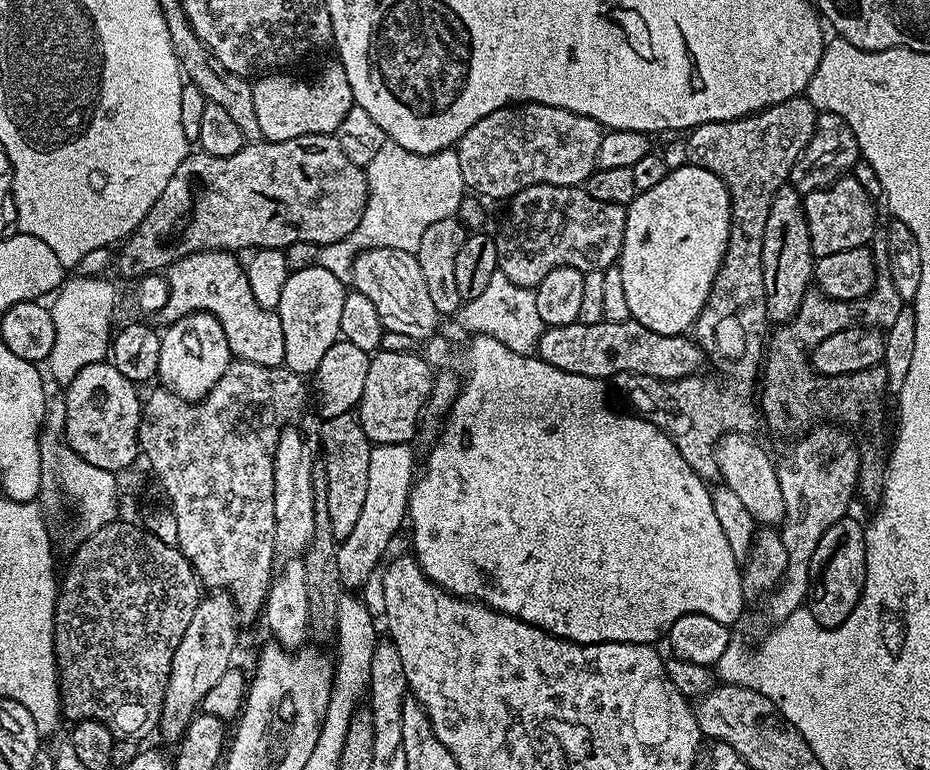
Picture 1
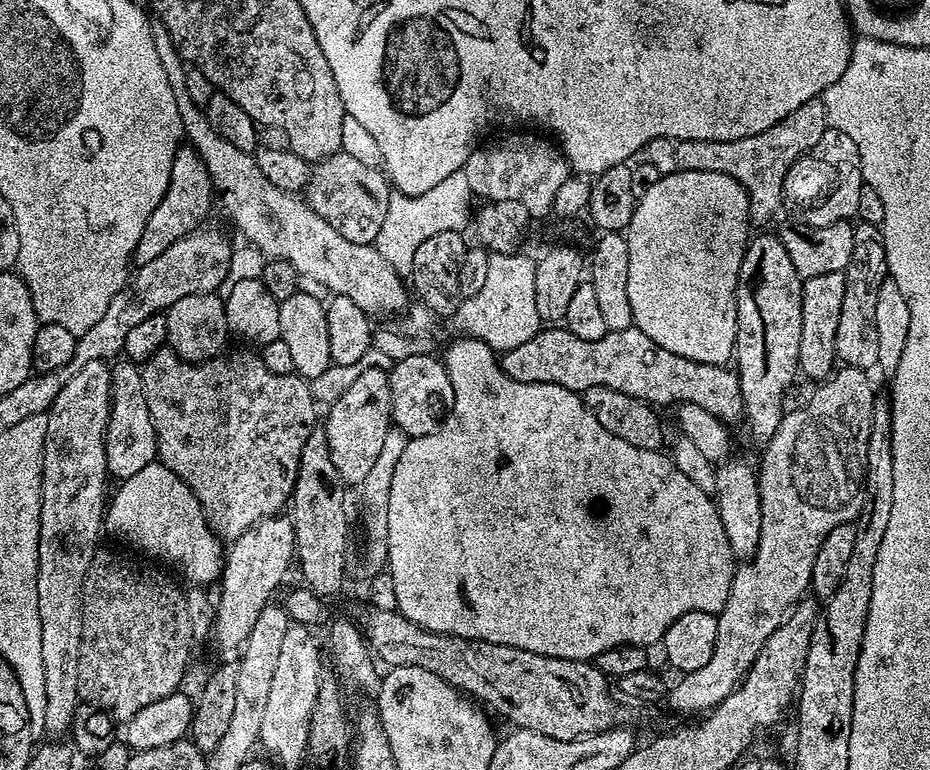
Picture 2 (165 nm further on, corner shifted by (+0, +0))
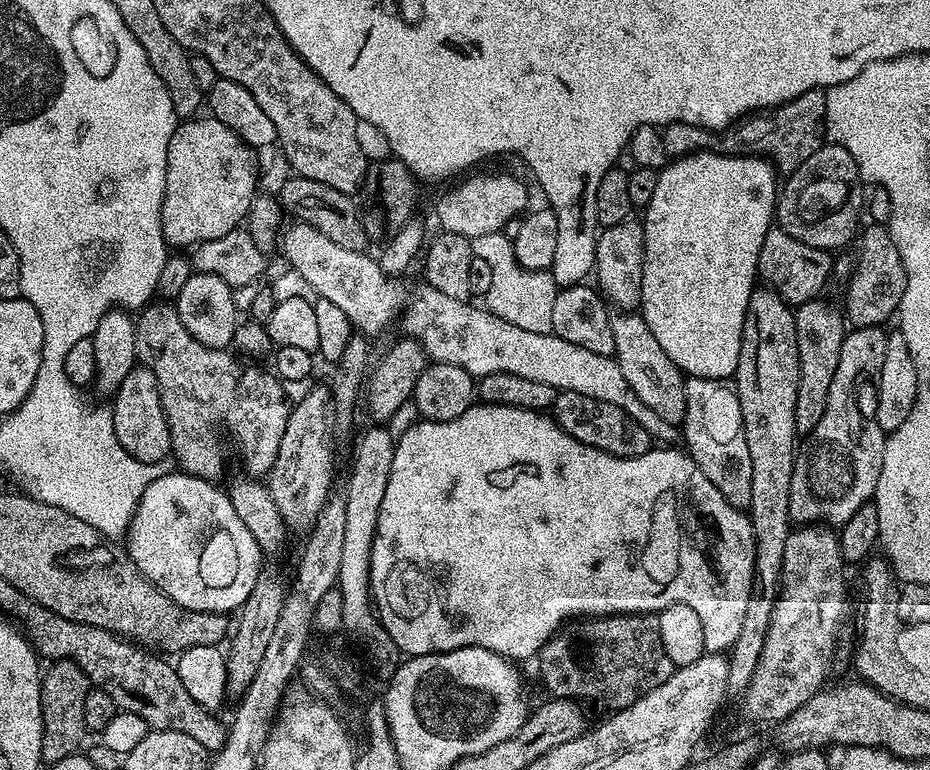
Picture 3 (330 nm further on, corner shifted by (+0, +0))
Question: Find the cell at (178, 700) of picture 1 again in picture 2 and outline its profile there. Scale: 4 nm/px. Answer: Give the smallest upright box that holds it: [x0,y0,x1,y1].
[212,515,296,653]

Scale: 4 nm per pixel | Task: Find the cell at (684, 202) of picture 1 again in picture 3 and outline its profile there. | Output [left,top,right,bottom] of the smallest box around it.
[638,152,778,380]

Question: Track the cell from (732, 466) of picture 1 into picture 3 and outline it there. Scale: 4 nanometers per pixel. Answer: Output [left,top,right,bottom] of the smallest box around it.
[612,310,685,425]

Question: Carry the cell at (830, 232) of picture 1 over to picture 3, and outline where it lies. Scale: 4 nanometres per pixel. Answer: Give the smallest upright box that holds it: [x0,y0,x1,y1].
[756,226,833,306]

